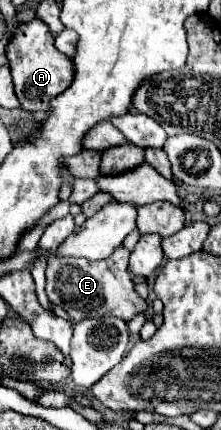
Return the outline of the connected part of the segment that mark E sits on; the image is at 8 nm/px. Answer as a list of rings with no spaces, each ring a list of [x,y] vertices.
[[[117,247],[109,259],[87,261],[79,257],[55,257],[47,261],[47,285],[45,293],[53,305],[63,307],[71,321],[83,321],[99,315],[115,315],[123,321],[131,321],[137,313],[147,309],[145,299],[135,293],[133,279],[127,269],[129,249]]]

